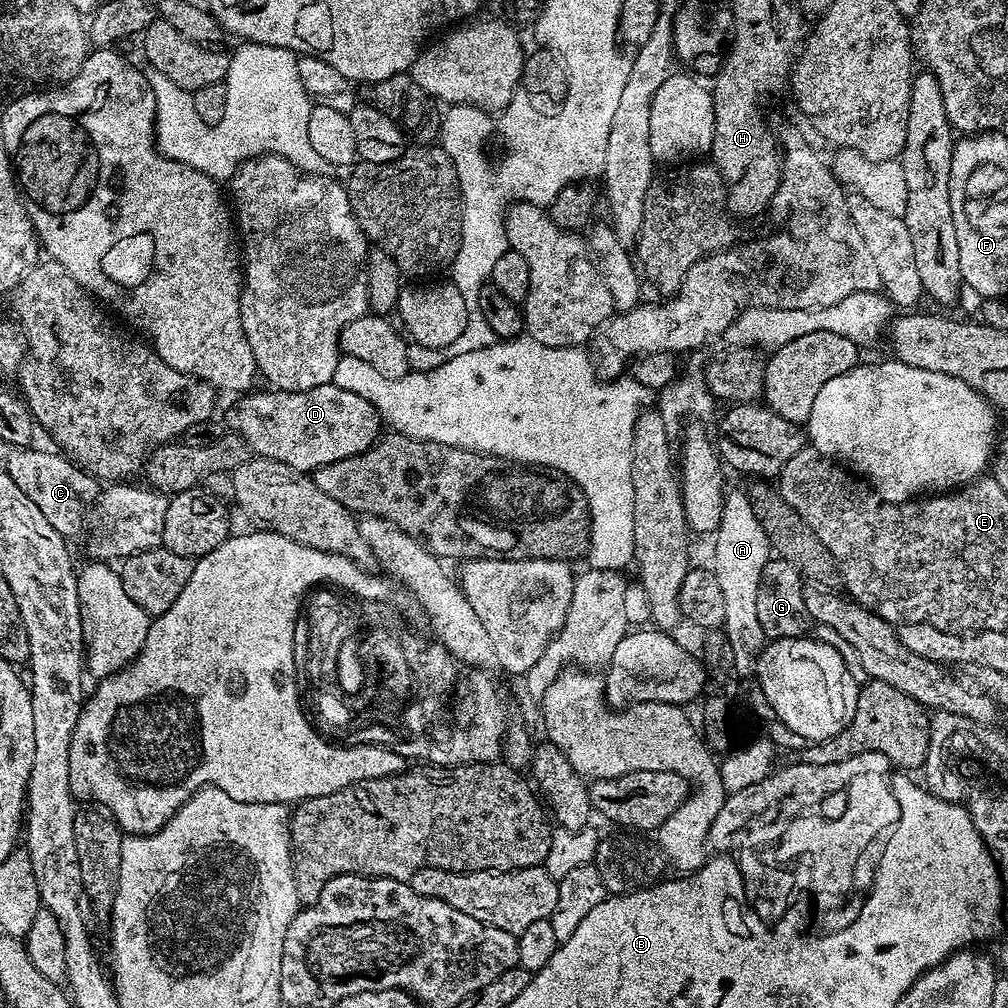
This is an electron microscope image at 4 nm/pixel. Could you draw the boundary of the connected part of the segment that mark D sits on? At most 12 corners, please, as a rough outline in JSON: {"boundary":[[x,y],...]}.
{"boundary":[[323,384],[249,391],[231,431],[311,474],[382,435],[376,407]]}

